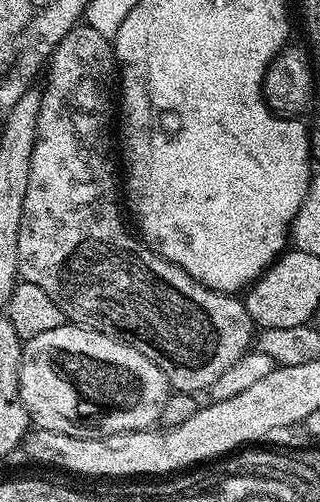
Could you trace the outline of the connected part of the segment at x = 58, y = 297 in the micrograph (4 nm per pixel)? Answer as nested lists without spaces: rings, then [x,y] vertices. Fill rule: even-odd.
[[[87,23],[74,26],[68,34],[58,43],[58,47],[52,52],[50,58],[50,70],[48,86],[43,86],[40,94],[40,110],[38,111],[38,123],[36,124],[36,142],[30,155],[30,175],[26,187],[26,199],[22,203],[22,215],[20,216],[20,230],[18,231],[18,255],[16,256],[16,272],[20,281],[34,283],[34,287],[42,287],[58,307],[62,307],[65,318],[73,325],[84,325],[99,333],[105,333],[111,337],[117,337],[119,341],[125,341],[130,347],[142,351],[146,359],[150,359],[164,373],[165,379],[173,390],[200,395],[200,392],[211,390],[212,385],[242,354],[249,352],[254,345],[254,326],[250,315],[246,311],[243,300],[239,296],[219,293],[208,289],[202,283],[198,283],[182,267],[162,259],[153,253],[139,236],[131,228],[124,226],[124,217],[120,214],[122,209],[122,197],[116,194],[118,189],[118,177],[116,181],[116,161],[112,158],[112,88],[118,85],[118,62],[113,42],[107,37],[98,35],[94,27]]]

